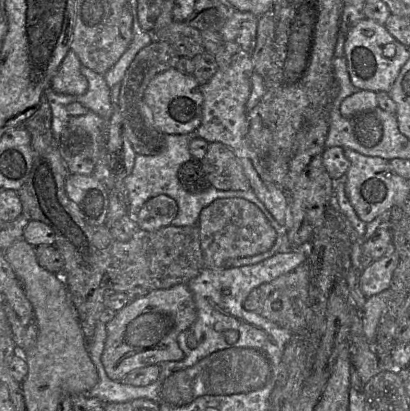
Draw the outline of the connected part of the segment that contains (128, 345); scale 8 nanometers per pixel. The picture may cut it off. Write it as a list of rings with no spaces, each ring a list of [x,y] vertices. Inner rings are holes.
[[[185,284],[150,291],[121,310],[106,324],[106,340],[101,361],[107,376],[120,382],[132,371],[164,362],[179,361],[184,353],[178,346],[178,335],[196,321],[197,310],[191,290]]]

